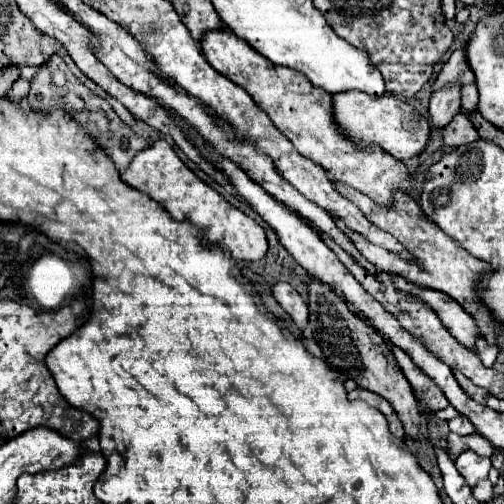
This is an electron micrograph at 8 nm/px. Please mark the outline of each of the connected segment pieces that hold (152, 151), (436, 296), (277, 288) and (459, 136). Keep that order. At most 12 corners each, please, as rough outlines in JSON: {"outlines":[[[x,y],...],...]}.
{"outlines":[[[159,139],[121,179],[237,261],[267,253],[265,231]],[[397,275],[401,293],[413,293],[437,313],[449,333],[475,349],[479,329],[445,293],[421,289]],[[289,283],[273,285],[275,301],[305,329],[309,311]],[[465,115],[443,129],[443,145],[461,147],[477,141],[477,129]]]}

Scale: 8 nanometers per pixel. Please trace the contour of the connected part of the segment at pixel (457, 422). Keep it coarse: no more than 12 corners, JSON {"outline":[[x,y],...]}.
{"outline":[[465,417],[449,419],[449,431],[471,435],[473,423]]}

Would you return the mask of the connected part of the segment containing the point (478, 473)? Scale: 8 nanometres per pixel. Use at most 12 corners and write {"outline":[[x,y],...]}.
{"outline":[[463,451],[455,461],[457,471],[473,487],[487,479],[491,459]]}

